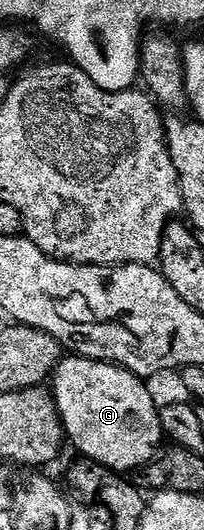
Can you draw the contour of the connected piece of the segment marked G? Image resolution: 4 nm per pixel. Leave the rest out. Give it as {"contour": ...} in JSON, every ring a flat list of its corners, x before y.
{"contour":[[62,358,53,370,51,390,71,447,73,443,84,458,118,473,136,472,150,463,162,446,163,432,159,403,153,400,145,383,142,376,133,375,115,363]]}

